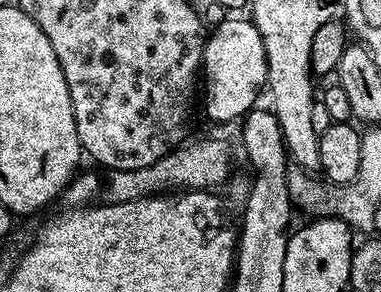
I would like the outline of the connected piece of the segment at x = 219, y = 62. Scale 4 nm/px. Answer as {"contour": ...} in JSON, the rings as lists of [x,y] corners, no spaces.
{"contour":[[[227,19],[206,38],[202,59],[205,109],[215,121],[242,118],[254,108],[257,95],[266,84],[266,50],[262,35],[252,20]]]}

